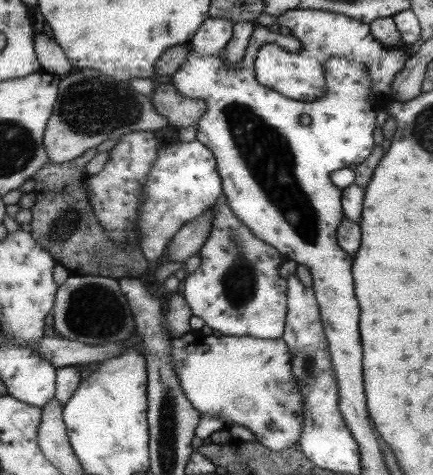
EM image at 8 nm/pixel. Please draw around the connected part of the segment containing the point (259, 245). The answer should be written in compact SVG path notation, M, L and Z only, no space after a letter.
M223 199L214 205L212 229L202 249L199 251L201 263L192 274L181 283L180 292L191 312L204 319L205 324L226 336L252 336L258 339L278 339L285 333L288 322L289 283L280 276L280 266L286 258L274 246L266 243L234 214L233 208Z

